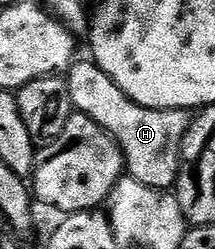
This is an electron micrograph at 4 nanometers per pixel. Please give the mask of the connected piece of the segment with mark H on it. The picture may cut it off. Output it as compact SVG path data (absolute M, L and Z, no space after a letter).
M93 60L75 61L65 79L75 111L96 120L116 140L129 177L148 188L169 191L182 167L182 141L192 121L191 111L153 110L136 104Z

